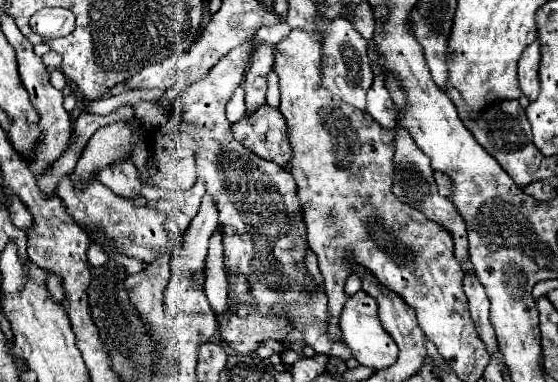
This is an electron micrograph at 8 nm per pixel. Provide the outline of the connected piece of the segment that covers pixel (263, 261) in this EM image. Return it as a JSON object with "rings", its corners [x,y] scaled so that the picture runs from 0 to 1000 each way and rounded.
{"rings":[[[435,115],[410,141],[403,141],[389,173],[375,183],[375,194],[360,209],[349,215],[321,267],[324,288],[324,335],[346,356],[353,372],[353,461],[364,461],[371,476],[371,508],[378,508],[389,529],[392,550],[392,586],[400,592],[400,644],[403,644],[403,702],[407,707],[428,707],[446,728],[450,743],[450,770],[457,780],[457,806],[464,817],[507,817],[514,832],[525,838],[529,859],[536,859],[547,880],[550,906],[557,906],[568,927],[586,927],[586,932],[604,932],[611,942],[629,937],[629,916],[615,895],[597,895],[586,885],[586,775],[579,759],[572,759],[561,738],[561,728],[550,717],[547,702],[547,644],[550,644],[550,607],[547,586],[539,576],[536,555],[536,518],[532,518],[532,482],[511,440],[486,429],[443,387],[428,377],[418,361],[414,346],[414,319],[403,309],[403,277],[410,257],[418,251],[418,236],[432,220],[439,178],[446,168],[446,141],[453,131],[453,115]]]}

